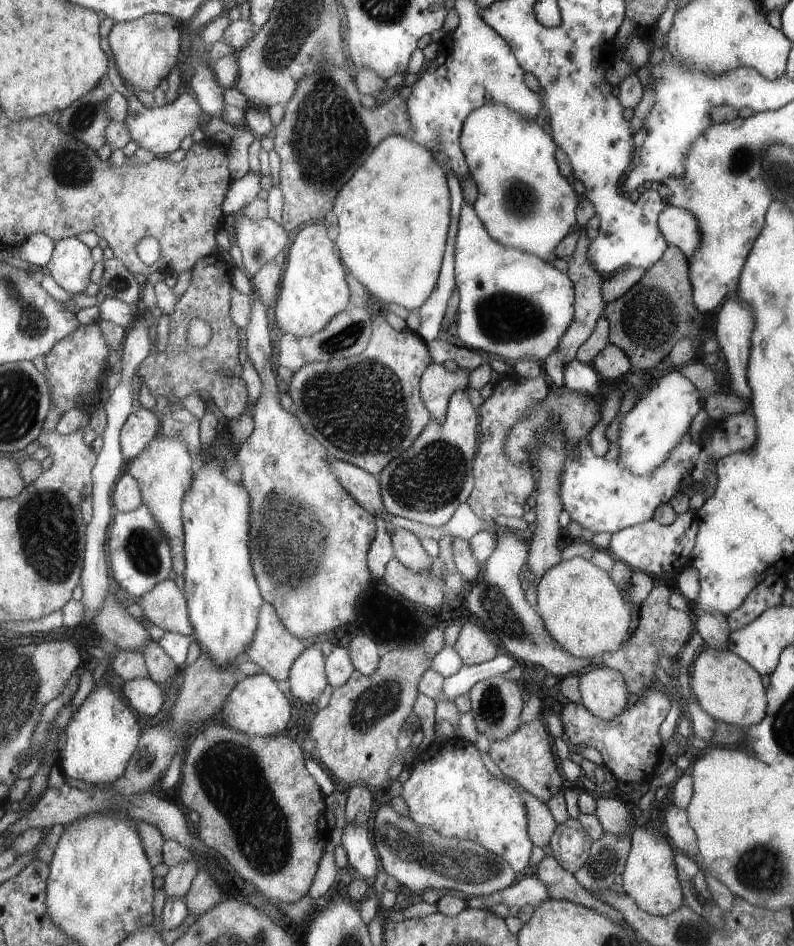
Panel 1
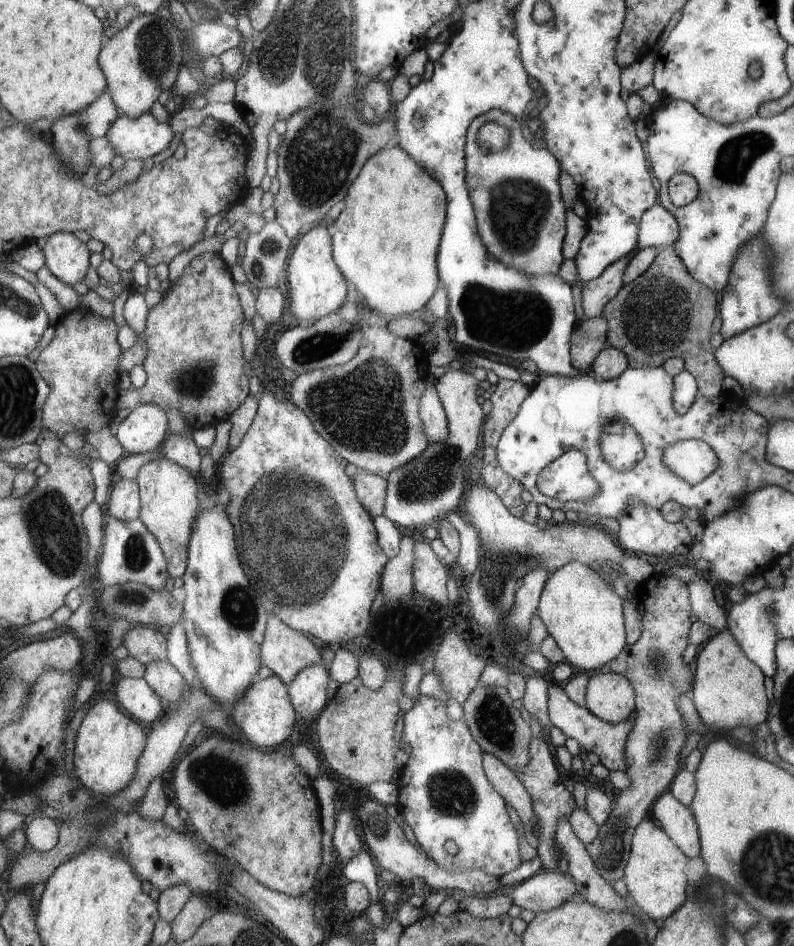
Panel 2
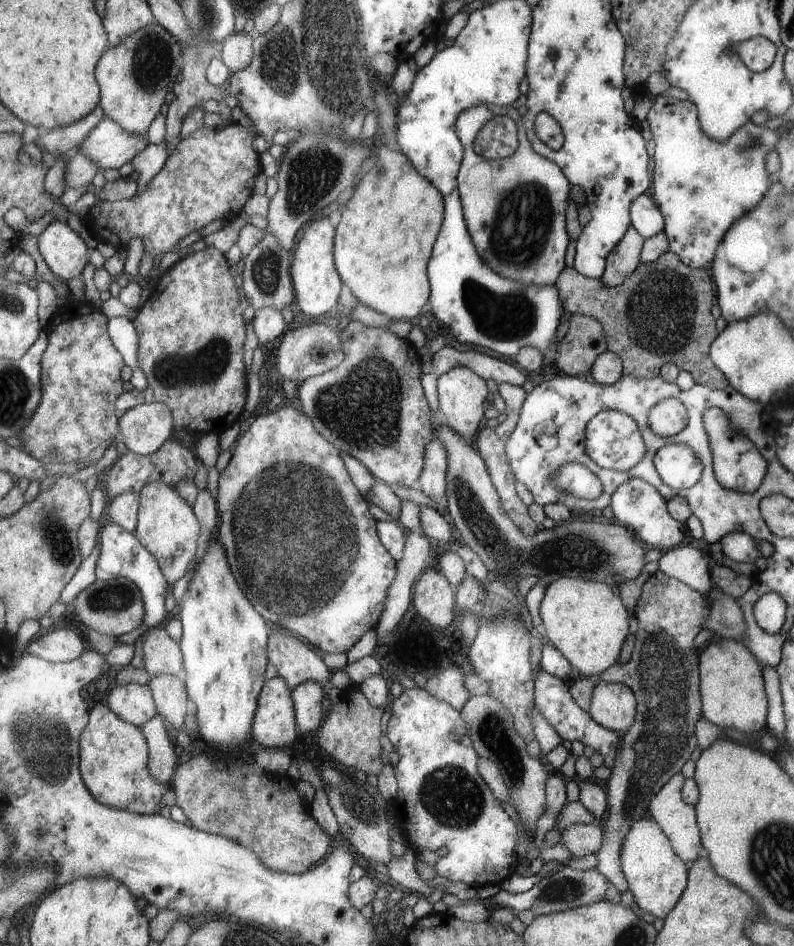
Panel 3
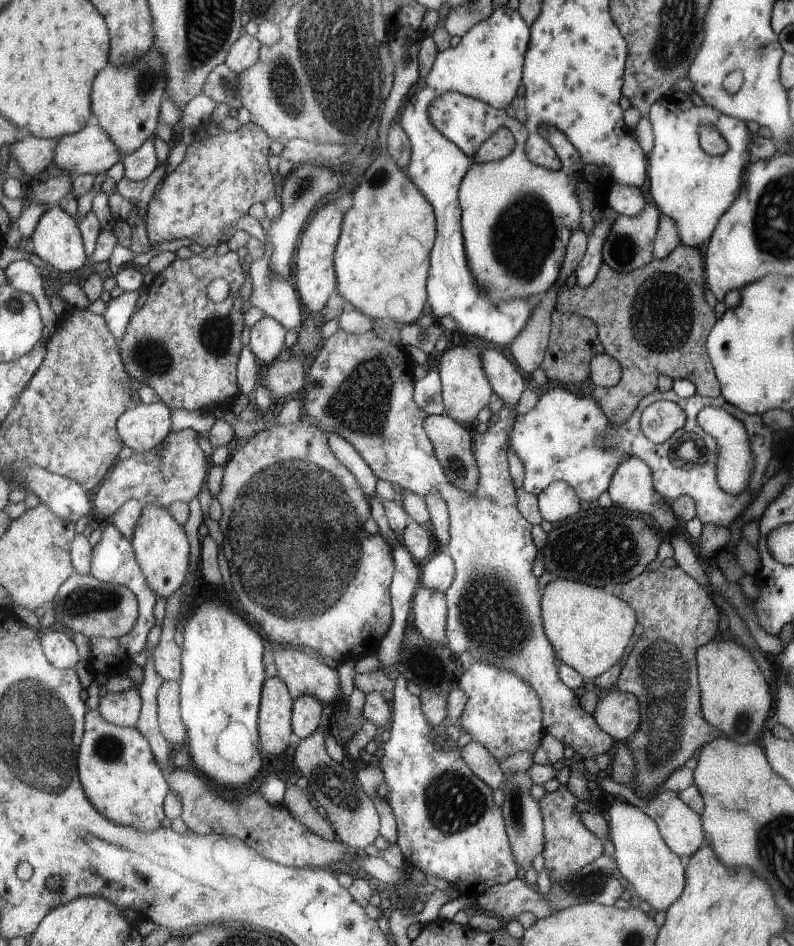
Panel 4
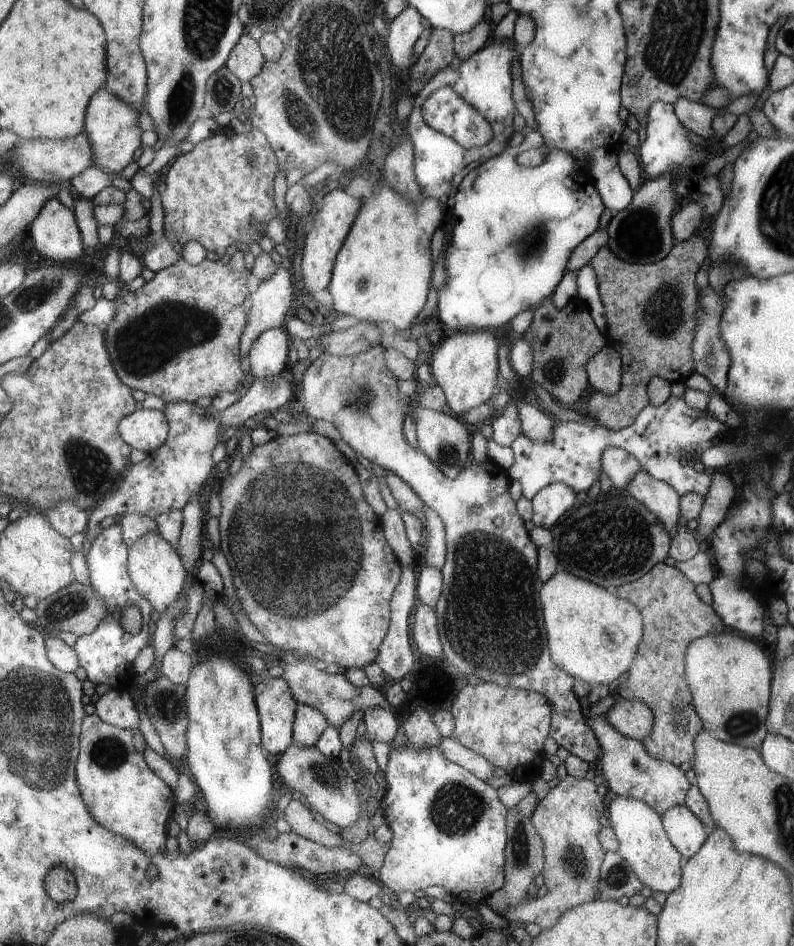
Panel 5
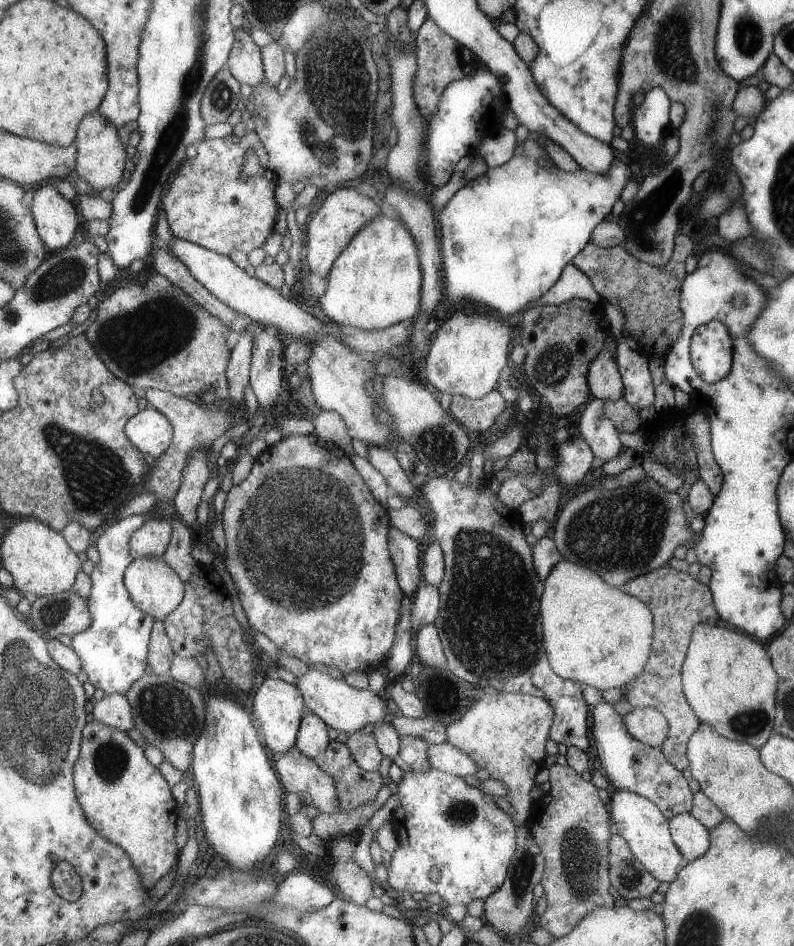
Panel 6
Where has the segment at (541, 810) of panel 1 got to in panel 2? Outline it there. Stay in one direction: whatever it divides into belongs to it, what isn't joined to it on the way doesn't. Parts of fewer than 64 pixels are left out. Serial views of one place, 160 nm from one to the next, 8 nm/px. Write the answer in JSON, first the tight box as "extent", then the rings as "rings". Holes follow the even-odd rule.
{"extent":[483,753,536,832],"rings":[[[483,753],[483,770],[491,786],[515,810],[519,820],[529,826],[531,832],[535,832],[536,820],[530,793],[515,776],[513,770],[507,768],[496,756],[489,753]]]}

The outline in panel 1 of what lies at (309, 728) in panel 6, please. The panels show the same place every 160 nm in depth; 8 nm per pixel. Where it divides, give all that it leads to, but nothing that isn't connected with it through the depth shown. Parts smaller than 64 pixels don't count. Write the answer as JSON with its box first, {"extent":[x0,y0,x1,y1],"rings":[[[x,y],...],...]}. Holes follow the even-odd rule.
{"extent":[288,644,325,704],"rings":[[[312,644],[303,650],[303,654],[295,660],[288,679],[293,696],[308,704],[312,704],[325,688],[323,656],[315,645]]]}

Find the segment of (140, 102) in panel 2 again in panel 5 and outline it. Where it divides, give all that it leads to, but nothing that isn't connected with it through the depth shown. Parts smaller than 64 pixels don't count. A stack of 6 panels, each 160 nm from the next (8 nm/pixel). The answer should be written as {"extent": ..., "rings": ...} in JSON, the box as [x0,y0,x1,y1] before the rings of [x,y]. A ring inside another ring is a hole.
{"extent":[86,86,145,174],"rings":[[[107,86],[99,88],[91,103],[86,116],[86,132],[91,138],[91,144],[95,146],[95,167],[111,174],[119,174],[125,170],[131,162],[136,161],[140,150],[144,147],[145,133],[139,129],[138,118],[143,110],[123,102]]]}

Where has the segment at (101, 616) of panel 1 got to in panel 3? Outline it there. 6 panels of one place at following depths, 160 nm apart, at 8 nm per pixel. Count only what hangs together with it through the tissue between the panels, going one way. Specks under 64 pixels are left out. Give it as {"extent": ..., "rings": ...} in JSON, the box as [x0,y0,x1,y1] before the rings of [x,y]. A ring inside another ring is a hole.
{"extent":[142,625,184,676],"rings":[[[163,625],[147,632],[142,641],[143,664],[151,676],[184,674],[182,646],[169,636]]]}

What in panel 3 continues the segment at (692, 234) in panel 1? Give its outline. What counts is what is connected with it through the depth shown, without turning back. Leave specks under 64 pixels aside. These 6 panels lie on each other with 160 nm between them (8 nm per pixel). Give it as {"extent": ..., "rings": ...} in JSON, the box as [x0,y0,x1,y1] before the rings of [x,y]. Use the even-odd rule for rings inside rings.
{"extent":[630,193,664,240],"rings":[[[644,193],[630,204],[630,224],[645,240],[662,231],[664,218],[655,200]]]}

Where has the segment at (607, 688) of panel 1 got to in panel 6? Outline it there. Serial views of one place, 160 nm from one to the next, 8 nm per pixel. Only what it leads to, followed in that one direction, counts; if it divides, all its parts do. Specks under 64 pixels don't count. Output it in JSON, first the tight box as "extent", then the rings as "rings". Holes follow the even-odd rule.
{"extent":[622,707,668,747],"rings":[[[634,707],[622,717],[629,734],[650,747],[659,747],[668,737],[668,724],[662,711],[651,707]]]}

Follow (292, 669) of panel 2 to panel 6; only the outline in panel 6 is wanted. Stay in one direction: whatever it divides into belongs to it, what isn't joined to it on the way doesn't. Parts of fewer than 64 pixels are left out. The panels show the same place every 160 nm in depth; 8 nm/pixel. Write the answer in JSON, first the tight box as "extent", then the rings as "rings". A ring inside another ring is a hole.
{"extent":[296,669,387,735],"rings":[[[315,669],[298,677],[296,685],[303,691],[307,710],[327,723],[329,729],[336,730],[338,733],[342,730],[347,735],[358,732],[363,724],[377,723],[387,714],[385,704],[375,696],[374,692],[369,689],[351,688],[344,680],[333,680],[321,672],[315,672]]]}

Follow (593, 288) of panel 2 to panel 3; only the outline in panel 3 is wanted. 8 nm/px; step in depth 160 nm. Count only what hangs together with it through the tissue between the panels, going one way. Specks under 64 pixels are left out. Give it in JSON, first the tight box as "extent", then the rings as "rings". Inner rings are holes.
{"extent":[599,226,645,285],"rings":[[[630,226],[621,240],[606,257],[605,269],[599,280],[603,285],[620,285],[640,264],[640,254],[645,240]]]}

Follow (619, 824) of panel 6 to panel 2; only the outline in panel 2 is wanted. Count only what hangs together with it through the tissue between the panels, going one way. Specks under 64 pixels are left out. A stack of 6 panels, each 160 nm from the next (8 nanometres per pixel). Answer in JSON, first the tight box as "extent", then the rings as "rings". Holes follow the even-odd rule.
{"extent":[622,815,685,922],"rings":[[[649,815],[639,822],[634,830],[633,840],[630,842],[630,854],[626,862],[625,873],[622,880],[625,883],[627,894],[633,902],[655,922],[661,922],[677,910],[685,901],[685,856],[673,840],[667,838]]]}

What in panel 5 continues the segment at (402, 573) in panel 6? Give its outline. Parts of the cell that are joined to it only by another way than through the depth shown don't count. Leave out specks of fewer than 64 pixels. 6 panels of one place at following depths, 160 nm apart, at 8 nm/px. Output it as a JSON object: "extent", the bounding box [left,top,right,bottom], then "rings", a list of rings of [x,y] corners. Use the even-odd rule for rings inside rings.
{"extent":[381,509,413,566],"rings":[[[397,509],[386,510],[381,517],[383,534],[386,535],[387,544],[394,551],[395,558],[399,558],[401,566],[409,566],[413,560],[413,550],[409,546],[409,540],[405,538],[405,524],[402,520],[402,512]]]}

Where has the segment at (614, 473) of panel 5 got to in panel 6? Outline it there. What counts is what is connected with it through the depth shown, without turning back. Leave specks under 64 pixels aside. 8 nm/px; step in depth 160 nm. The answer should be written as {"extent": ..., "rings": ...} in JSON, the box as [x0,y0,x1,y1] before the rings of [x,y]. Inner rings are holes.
{"extent":[579,398,622,460],"rings":[[[593,398],[587,402],[579,418],[579,436],[590,446],[592,455],[609,460],[613,458],[622,446],[619,443],[618,430],[605,416],[603,410],[604,401]]]}

